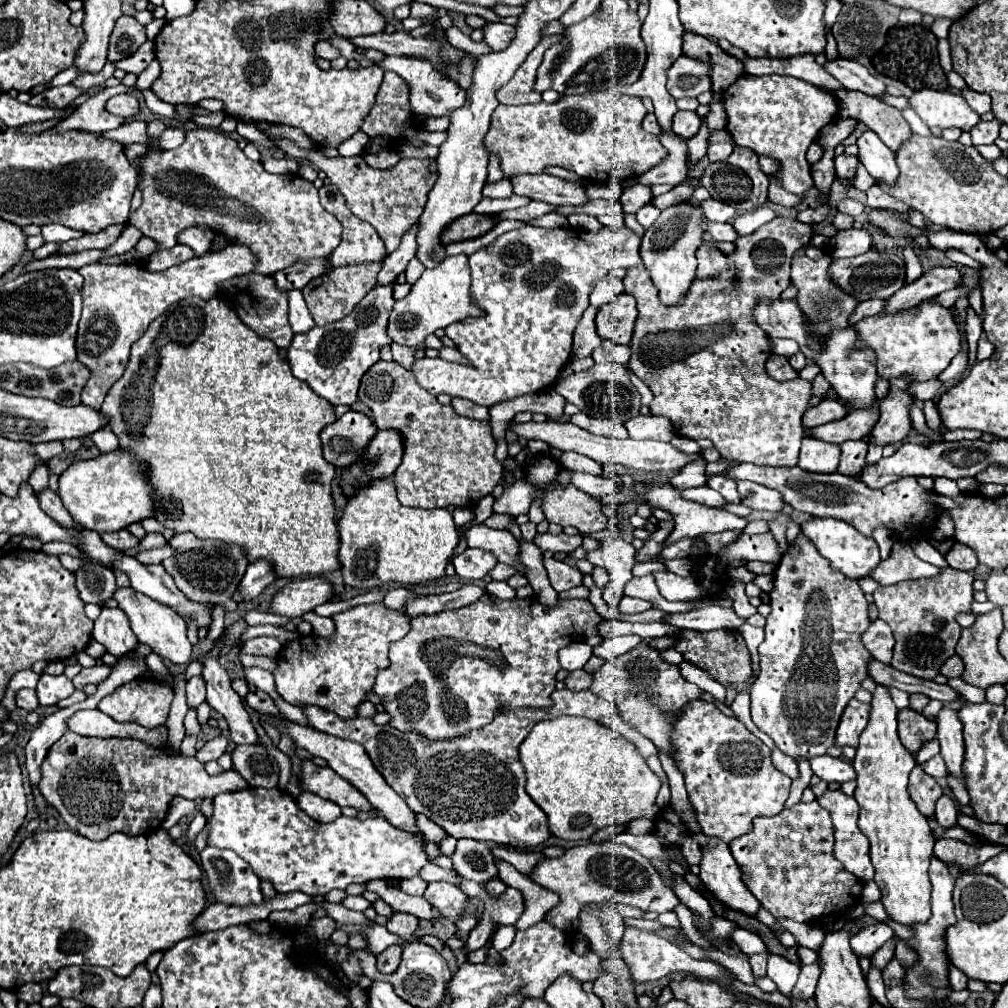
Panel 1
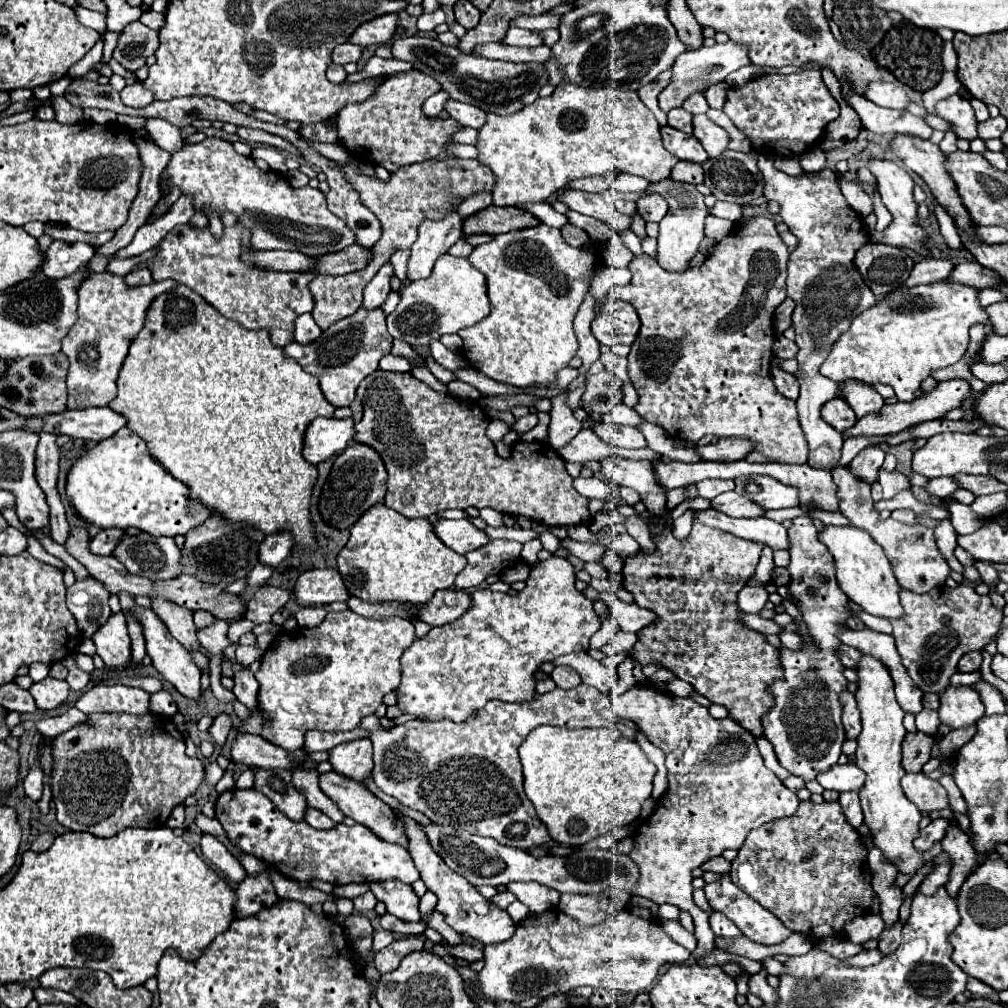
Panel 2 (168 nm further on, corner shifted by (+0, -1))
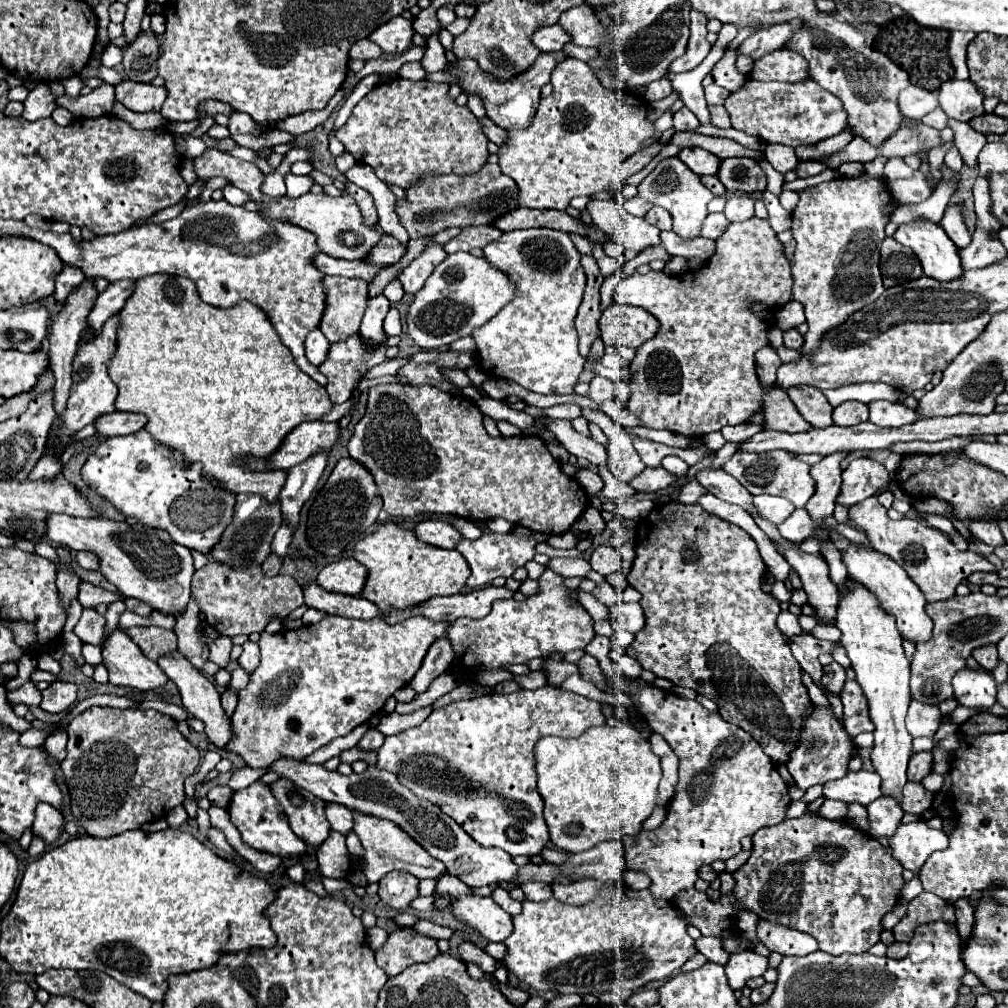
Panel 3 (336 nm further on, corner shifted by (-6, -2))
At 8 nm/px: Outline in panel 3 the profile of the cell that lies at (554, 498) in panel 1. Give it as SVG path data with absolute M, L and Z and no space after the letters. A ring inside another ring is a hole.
M381 383L369 389L367 413L355 425L347 445L349 455L361 461L375 477L383 497L383 509L391 517L411 519L419 513L449 513L471 521L503 517L515 525L545 535L565 533L589 507L585 489L565 475L537 435L493 439L485 431L483 413L467 397L443 395L435 387L407 387L403 383Z

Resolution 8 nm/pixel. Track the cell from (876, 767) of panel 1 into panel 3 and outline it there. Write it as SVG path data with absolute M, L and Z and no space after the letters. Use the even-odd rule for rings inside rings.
M847 581L849 595L839 601L837 627L841 629L841 645L845 647L851 667L857 673L857 683L863 689L869 705L869 717L875 725L875 743L871 751L871 763L881 775L883 795L893 797L899 805L903 803L903 785L907 783L907 761L911 757L911 733L905 729L905 715L911 701L909 695L909 659L901 647L901 635L895 627L895 619L887 615L877 599L863 587Z

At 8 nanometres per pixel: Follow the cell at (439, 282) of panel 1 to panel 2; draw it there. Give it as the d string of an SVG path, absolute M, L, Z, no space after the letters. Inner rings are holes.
M443 254L435 262L429 278L409 282L401 290L401 300L395 312L387 316L387 328L393 338L401 338L413 346L427 346L443 334L457 334L461 328L477 324L487 314L489 298L485 276L473 268L467 258Z

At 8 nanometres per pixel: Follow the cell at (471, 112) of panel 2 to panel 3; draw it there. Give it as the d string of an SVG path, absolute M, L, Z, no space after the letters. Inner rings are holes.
M487 117L479 119L479 123L481 123L481 127L483 127L483 133L487 135L487 139L489 139L489 141L493 141L493 143L497 143L497 145L505 143L505 139L507 139L507 133L505 133L505 129L501 129L501 127L495 127L495 123L491 123L491 119L487 119Z

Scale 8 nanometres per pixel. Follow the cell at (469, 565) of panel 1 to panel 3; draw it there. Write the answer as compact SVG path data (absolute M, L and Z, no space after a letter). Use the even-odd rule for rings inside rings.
M489 533L475 541L463 539L455 549L467 559L471 567L471 577L467 579L467 587L477 589L477 587L489 585L495 577L511 577L517 567L523 567L527 561L535 557L535 545L537 543L533 537L517 537L515 533L507 533L507 535Z

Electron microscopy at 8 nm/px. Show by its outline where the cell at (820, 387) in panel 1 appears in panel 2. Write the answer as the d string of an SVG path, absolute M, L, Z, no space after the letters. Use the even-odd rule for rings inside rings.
M761 154L759 170L765 178L765 196L767 200L775 200L781 204L781 218L787 224L789 232L799 238L797 248L789 256L789 278L787 278L787 296L795 300L797 308L793 312L793 326L797 332L797 362L799 368L795 378L801 386L801 394L797 398L799 422L805 432L809 444L809 460L807 464L813 468L833 468L841 456L843 436L833 430L821 418L821 406L835 398L839 388L837 382L829 382L829 378L819 374L819 366L829 356L833 342L851 326L853 318L873 306L875 294L869 290L865 280L861 278L857 266L853 264L855 254L869 242L869 234L863 226L863 218L849 206L845 196L835 182L835 174L825 168L819 174L811 176L789 176L773 166L773 156Z

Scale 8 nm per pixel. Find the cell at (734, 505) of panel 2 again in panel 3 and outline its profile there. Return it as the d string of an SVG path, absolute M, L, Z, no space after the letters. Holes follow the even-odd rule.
M755 495L753 497L753 505L755 505L755 511L763 519L771 521L773 525L783 523L793 513L793 509L795 509L795 507L791 507L791 503L787 499L771 497L771 495Z

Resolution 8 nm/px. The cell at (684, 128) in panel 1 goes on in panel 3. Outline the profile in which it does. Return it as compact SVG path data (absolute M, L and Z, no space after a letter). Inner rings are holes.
M683 107L683 109L679 109L679 111L675 113L675 117L673 117L673 127L675 127L677 131L695 131L695 129L699 127L699 121L697 121L697 117L695 117L687 107Z

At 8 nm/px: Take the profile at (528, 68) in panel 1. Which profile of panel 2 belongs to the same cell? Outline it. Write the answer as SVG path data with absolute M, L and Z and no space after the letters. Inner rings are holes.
M411 36L411 38L393 40L393 56L411 62L413 68L419 72L433 76L443 86L443 90L451 96L451 100L473 104L491 114L505 116L505 114L519 112L527 104L533 104L539 98L541 86L549 82L549 74L543 68L543 64L537 62L515 64L515 62L489 60L475 54L461 54L455 46L445 46L433 38Z

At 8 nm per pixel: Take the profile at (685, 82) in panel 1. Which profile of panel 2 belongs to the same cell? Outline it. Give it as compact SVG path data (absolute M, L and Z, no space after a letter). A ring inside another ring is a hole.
M731 40L725 42L725 44L715 44L713 48L703 46L699 50L685 52L673 64L673 82L659 94L659 107L664 112L669 112L671 108L679 108L683 104L683 100L689 98L693 92L699 92L701 86L711 86L711 84L723 82L727 74L739 70L745 64L751 64L747 44L737 44L737 42L731 42Z

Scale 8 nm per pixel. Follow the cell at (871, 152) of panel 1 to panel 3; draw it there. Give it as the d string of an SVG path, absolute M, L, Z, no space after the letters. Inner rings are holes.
M915 219L903 223L893 233L893 239L901 245L913 249L919 257L927 277L937 281L951 281L961 277L961 261L955 243L947 239L943 227L929 219Z

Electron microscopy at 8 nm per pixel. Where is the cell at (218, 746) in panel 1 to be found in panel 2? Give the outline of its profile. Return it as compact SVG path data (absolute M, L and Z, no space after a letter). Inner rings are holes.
M221 712L221 714L217 714L217 716L213 718L213 724L211 724L211 728L209 728L209 734L213 734L213 740L215 740L217 744L225 744L225 738L227 738L227 734L229 734L231 728L233 728L231 716Z

